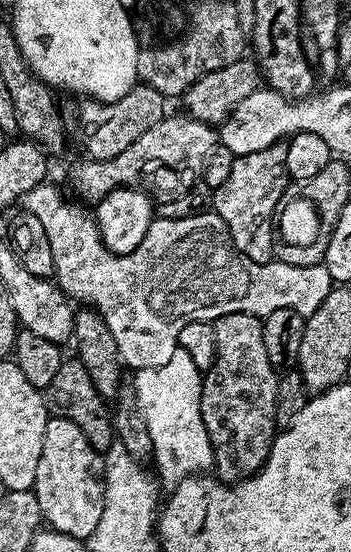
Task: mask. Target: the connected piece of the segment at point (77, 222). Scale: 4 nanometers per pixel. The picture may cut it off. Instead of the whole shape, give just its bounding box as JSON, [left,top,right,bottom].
[21,178,333,370]

